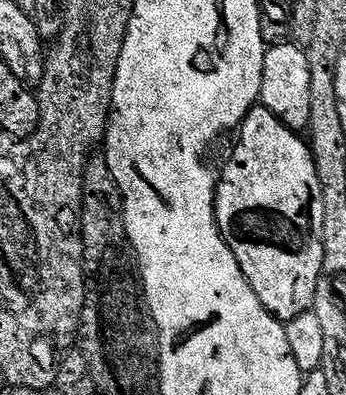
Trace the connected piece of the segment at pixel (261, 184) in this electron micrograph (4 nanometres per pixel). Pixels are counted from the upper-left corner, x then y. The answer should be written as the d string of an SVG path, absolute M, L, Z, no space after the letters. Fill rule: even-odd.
M253 107L238 126L239 133L232 158L224 174L218 177L216 225L265 312L277 321L287 323L313 308L312 300L321 288L320 275L324 272L324 247L314 232L314 225L312 229L312 189L317 188L316 161L309 142L287 129L269 109Z

